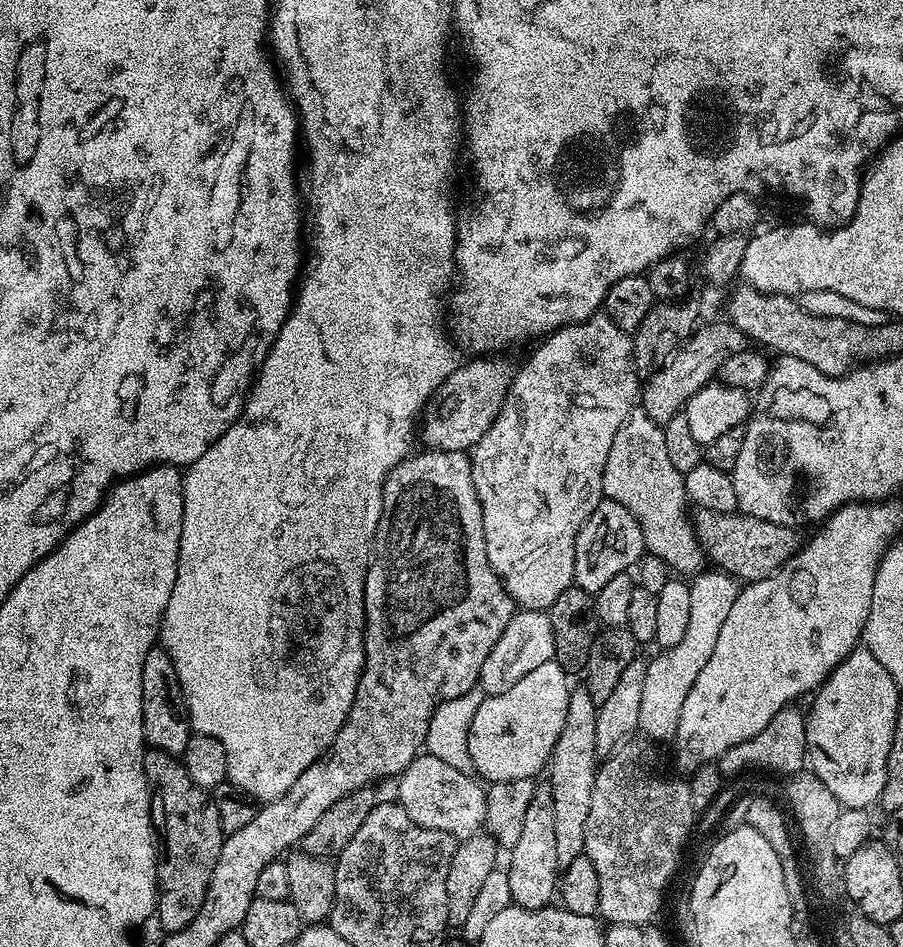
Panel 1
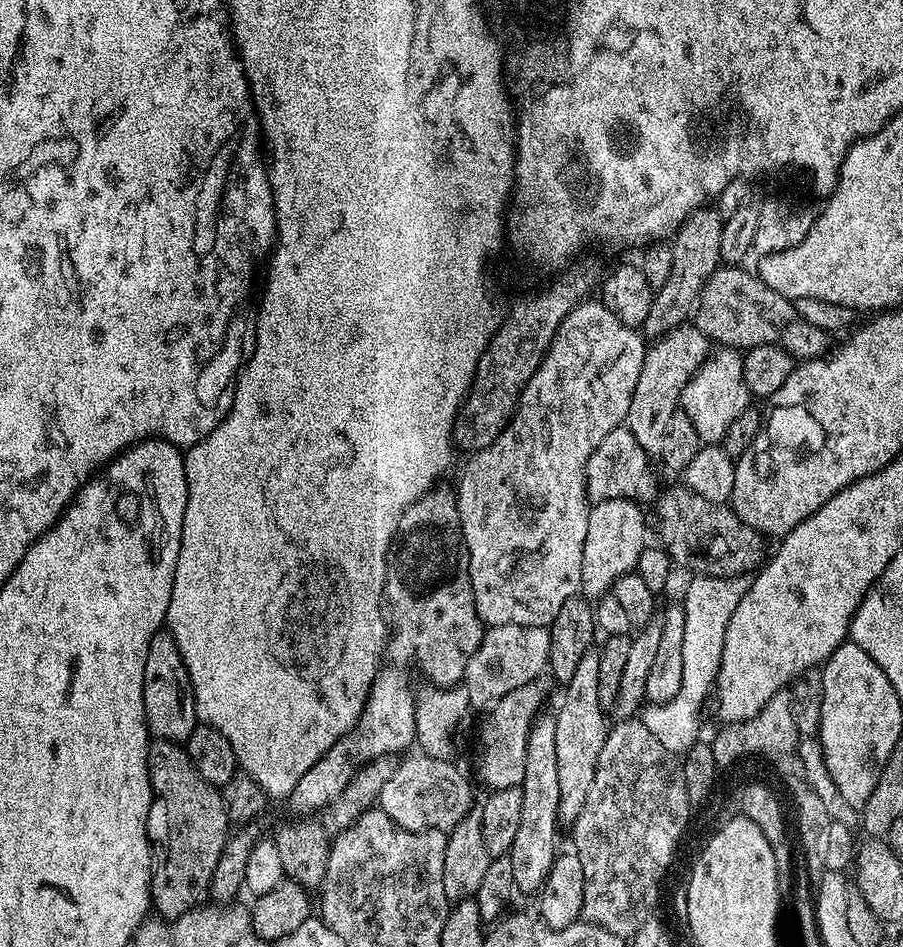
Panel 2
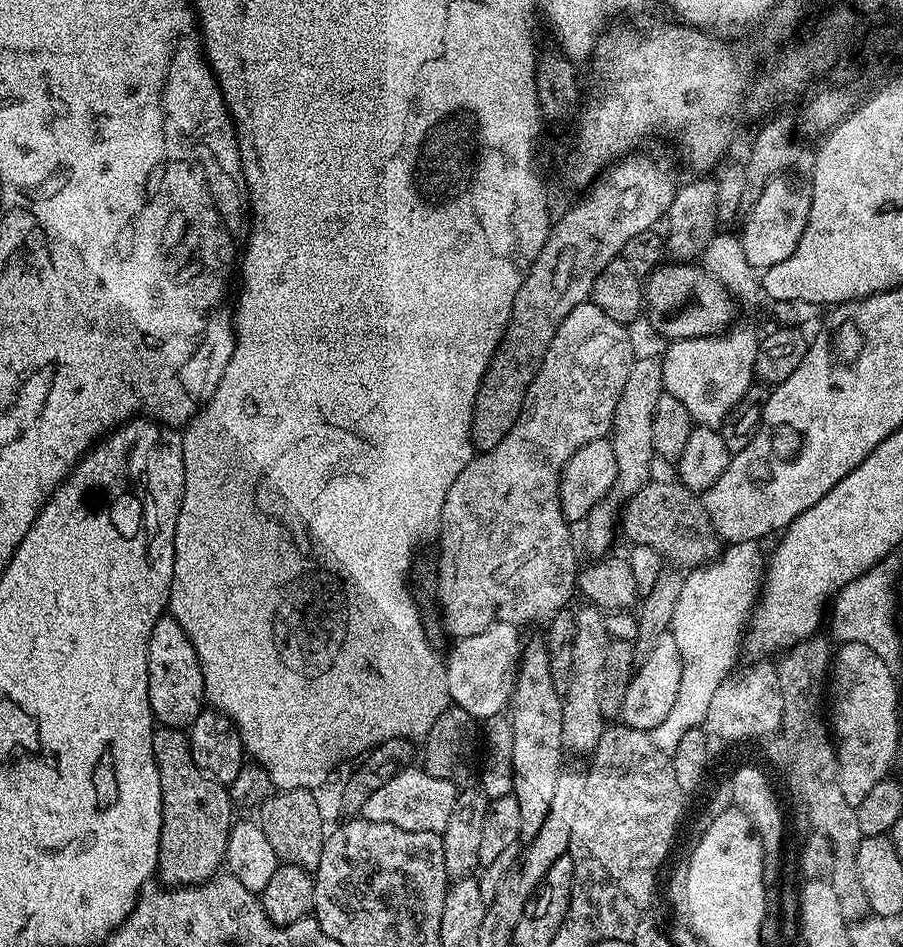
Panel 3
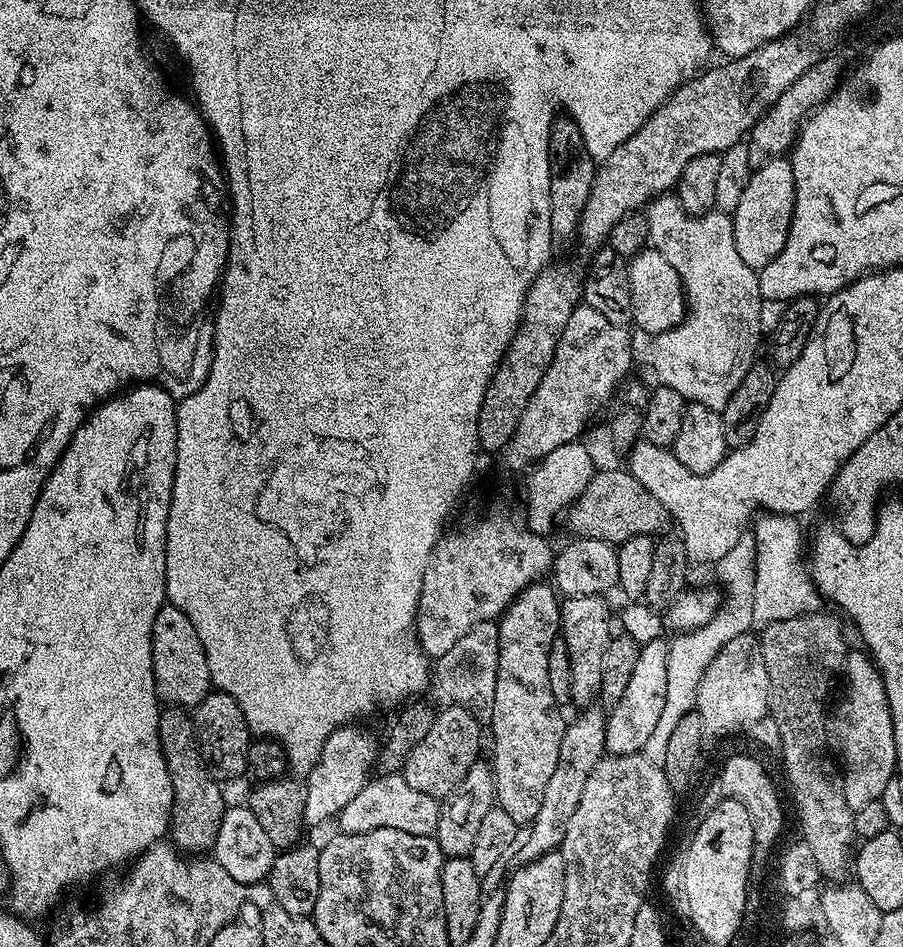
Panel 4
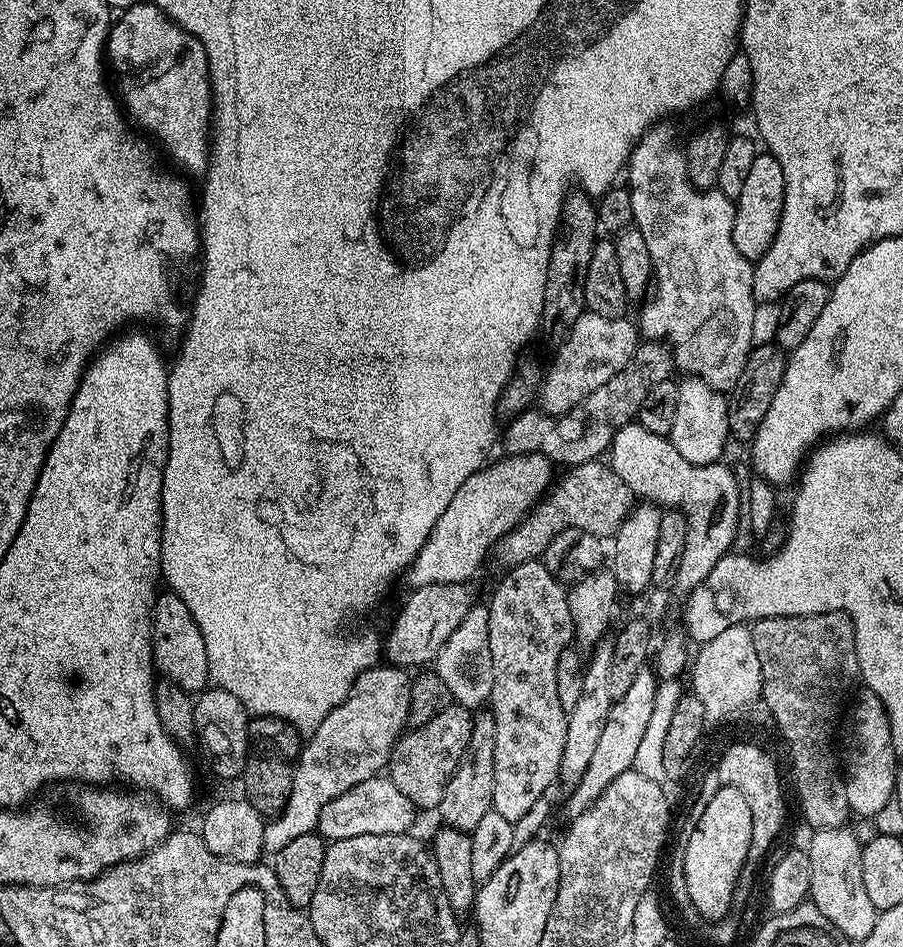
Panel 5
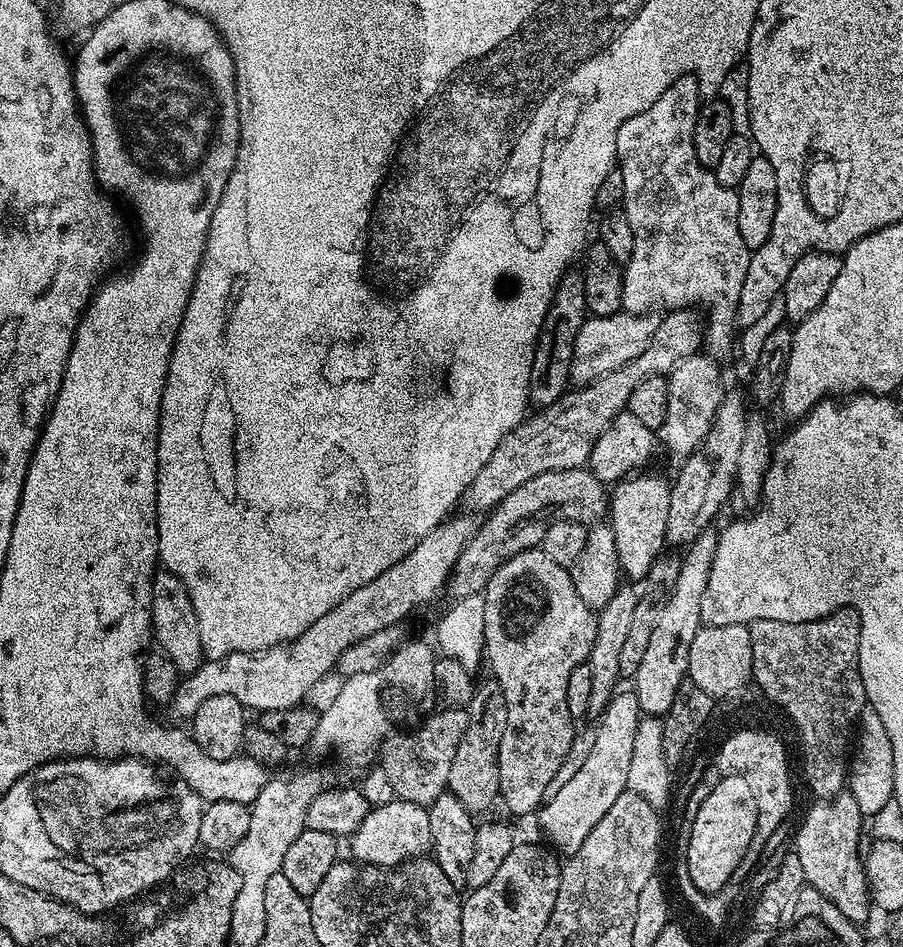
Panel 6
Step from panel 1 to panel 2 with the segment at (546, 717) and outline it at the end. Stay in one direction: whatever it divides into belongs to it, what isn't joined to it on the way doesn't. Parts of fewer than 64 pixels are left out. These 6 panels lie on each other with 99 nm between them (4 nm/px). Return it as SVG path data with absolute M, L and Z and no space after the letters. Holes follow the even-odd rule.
M533 682L526 686L518 686L518 690L510 690L506 698L502 698L497 704L492 705L488 716L480 724L480 776L484 779L485 789L518 788L524 777L524 759L526 758L526 746L532 724L537 716L541 715L544 704L544 688L540 682Z

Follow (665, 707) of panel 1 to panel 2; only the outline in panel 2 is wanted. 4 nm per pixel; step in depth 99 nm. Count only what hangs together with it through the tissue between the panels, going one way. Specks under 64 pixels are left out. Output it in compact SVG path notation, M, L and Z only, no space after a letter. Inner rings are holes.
M693 575L684 592L682 605L685 610L686 632L683 639L682 684L678 694L664 704L649 703L643 709L642 719L649 736L658 738L666 750L683 754L689 752L701 739L700 711L710 700L716 683L716 675L722 662L722 642L726 638L726 626L730 626L730 614L746 594L748 576L698 576Z

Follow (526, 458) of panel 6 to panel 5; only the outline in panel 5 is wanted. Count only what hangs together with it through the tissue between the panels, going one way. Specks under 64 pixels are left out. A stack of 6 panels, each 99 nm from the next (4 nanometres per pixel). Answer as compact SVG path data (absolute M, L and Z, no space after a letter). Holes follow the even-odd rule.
M644 340L637 343L632 361L610 382L598 386L581 404L574 406L564 416L549 416L543 410L521 412L511 417L508 433L504 436L504 452L509 456L524 456L528 452L537 452L553 465L575 466L591 460L600 460L612 446L614 434L622 426L633 423L640 415L640 407L646 394L658 382L671 380L674 376L672 349L667 343L659 340Z

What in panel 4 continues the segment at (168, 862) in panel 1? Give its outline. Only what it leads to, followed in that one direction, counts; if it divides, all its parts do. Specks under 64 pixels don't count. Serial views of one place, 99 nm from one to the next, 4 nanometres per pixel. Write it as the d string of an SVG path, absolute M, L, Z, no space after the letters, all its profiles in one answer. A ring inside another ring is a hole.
M168 706L161 711L158 718L158 738L174 790L171 843L185 854L207 853L204 851L207 848L209 851L216 843L218 826L222 826L226 807L224 792L220 789L221 781L204 763L204 755L200 753L200 744L196 740L196 728L192 725L191 715L185 709Z

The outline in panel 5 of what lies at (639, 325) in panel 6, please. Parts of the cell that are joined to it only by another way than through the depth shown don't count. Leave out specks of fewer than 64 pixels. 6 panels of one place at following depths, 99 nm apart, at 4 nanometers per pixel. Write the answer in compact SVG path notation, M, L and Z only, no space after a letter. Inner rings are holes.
M585 311L584 315L578 318L578 322L574 322L574 326L559 345L559 348L561 348L557 352L552 365L549 368L547 365L546 375L543 377L538 393L539 407L547 412L549 416L566 415L571 408L581 404L590 394L594 394L594 390L598 390L598 386L610 382L610 378L614 378L614 374L618 374L618 370L622 370L632 361L637 343L638 328L633 321L631 324L628 318L619 320L602 318L602 314Z

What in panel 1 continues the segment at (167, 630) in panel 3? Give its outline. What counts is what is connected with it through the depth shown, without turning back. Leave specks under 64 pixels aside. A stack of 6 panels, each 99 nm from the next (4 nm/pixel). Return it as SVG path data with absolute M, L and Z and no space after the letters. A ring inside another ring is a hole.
M162 646L152 648L150 654L146 654L146 662L142 662L142 726L148 748L157 748L177 758L183 757L186 742L190 742L194 734L184 707L176 664L170 662L170 654L166 654Z

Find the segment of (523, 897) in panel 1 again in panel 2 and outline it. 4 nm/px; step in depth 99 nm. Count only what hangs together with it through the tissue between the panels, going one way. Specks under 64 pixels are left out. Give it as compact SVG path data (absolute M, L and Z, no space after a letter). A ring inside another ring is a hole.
M541 714L532 724L524 759L524 777L520 783L522 790L522 818L518 821L518 831L514 846L508 852L513 871L515 891L539 893L548 881L553 862L558 855L556 831L562 828L558 818L558 753L554 739L555 715Z

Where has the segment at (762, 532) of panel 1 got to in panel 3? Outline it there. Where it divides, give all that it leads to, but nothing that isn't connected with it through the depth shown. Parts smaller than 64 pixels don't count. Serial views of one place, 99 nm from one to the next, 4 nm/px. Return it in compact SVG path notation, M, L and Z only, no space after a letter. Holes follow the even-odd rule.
M649 482L641 486L619 513L619 527L633 545L641 544L658 550L669 565L684 570L711 564L722 548L721 537L710 522L701 497L679 482L656 484Z

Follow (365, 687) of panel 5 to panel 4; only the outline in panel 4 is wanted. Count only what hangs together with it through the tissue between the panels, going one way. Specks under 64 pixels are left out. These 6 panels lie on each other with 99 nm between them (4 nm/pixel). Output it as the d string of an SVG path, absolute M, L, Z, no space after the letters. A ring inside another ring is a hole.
M355 723L335 728L322 746L318 762L306 777L306 806L304 807L305 825L320 824L323 820L339 817L340 811L367 784L373 771L378 751L378 740L375 740L366 729Z

